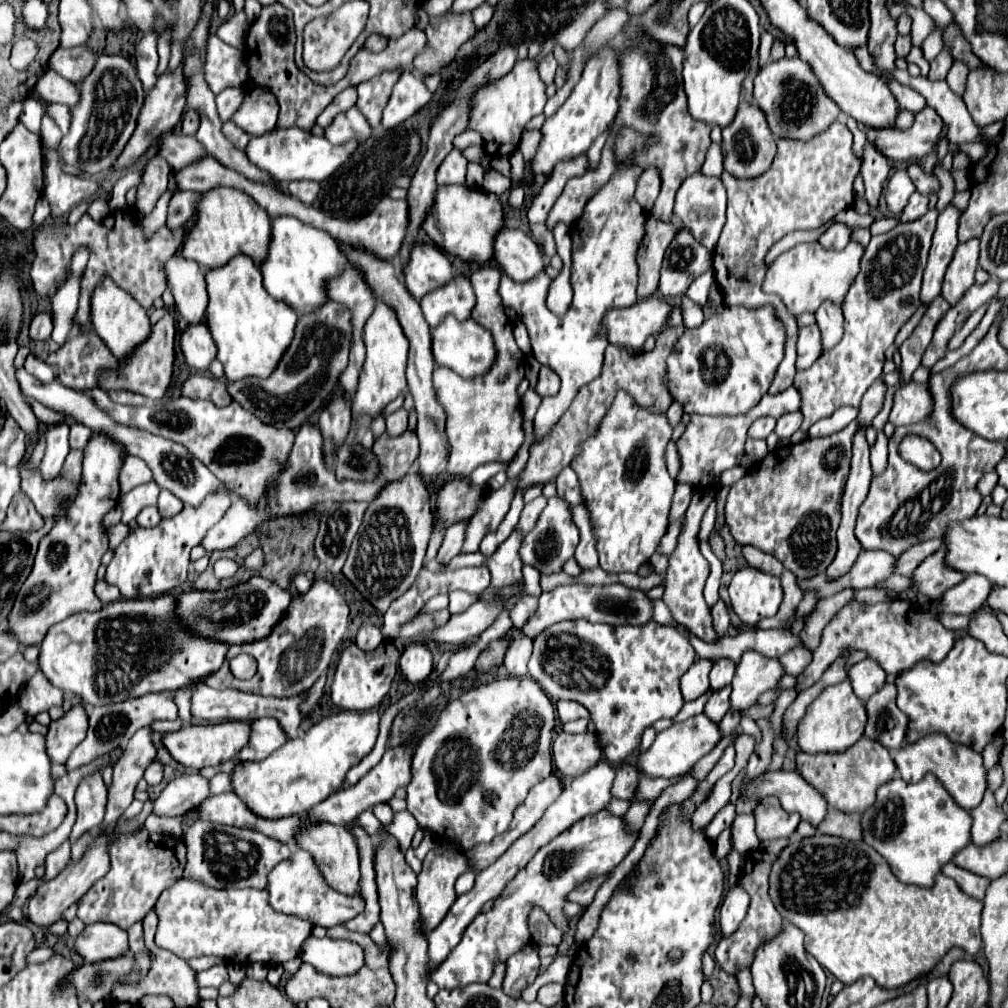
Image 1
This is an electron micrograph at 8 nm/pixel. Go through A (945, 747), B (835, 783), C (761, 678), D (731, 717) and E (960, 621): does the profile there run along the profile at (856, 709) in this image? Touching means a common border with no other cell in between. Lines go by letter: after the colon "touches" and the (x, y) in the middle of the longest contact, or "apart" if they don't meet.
A: apart
B: touches (832, 752)
C: apart
D: apart
E: apart

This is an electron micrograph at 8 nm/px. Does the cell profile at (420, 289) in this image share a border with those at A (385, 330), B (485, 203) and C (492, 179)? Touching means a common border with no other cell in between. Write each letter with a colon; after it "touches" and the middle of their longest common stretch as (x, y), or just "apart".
A: apart
B: touches (444, 251)
C: apart

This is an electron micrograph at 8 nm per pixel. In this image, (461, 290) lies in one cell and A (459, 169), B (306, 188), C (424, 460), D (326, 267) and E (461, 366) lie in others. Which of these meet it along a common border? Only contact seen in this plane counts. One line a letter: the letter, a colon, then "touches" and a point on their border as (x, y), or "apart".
A: apart
B: apart
C: touches (423, 315)
D: apart
E: touches (451, 316)

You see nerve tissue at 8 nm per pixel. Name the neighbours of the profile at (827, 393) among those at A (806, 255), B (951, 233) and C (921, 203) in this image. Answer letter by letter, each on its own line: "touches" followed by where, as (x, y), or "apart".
A: touches (855, 277)
B: touches (927, 259)
C: touches (915, 219)

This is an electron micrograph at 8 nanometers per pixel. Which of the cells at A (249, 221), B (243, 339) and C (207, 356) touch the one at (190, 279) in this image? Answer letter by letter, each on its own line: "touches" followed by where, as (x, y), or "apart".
A: touches (192, 260)
B: touches (207, 294)
C: touches (196, 323)

